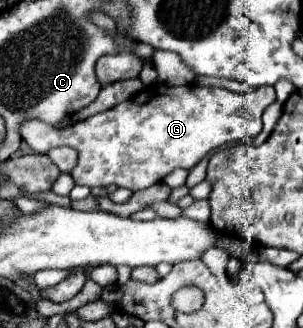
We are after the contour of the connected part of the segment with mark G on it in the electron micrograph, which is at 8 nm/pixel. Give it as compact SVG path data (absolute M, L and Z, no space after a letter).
M192 83L182 87L158 85L140 91L136 99L150 101L138 103L130 99L60 131L42 121L24 121L20 125L20 135L36 153L46 153L60 145L78 149L78 165L70 173L76 185L116 185L140 191L162 181L162 177L176 167L192 169L202 157L224 143L258 135L262 129L262 113L276 101L276 91L274 87L258 87L256 95L232 93L228 89Z

